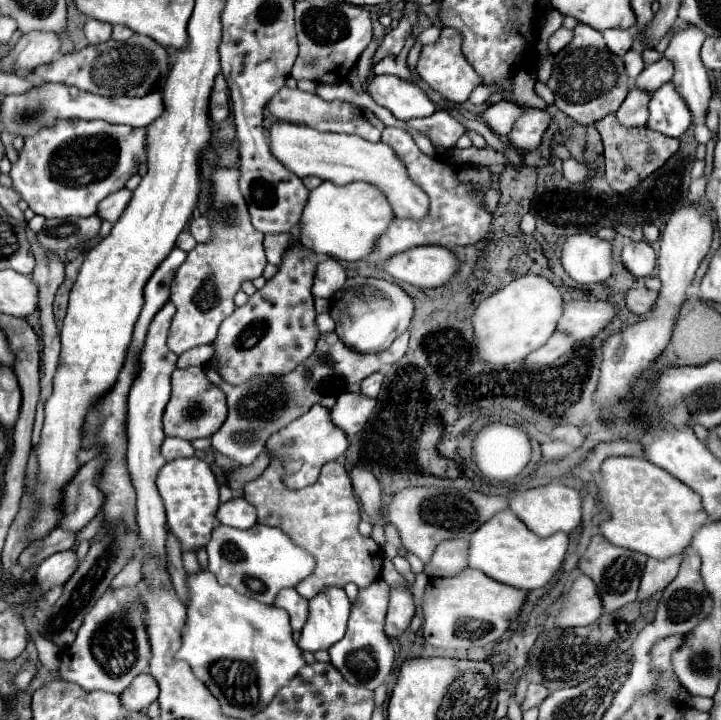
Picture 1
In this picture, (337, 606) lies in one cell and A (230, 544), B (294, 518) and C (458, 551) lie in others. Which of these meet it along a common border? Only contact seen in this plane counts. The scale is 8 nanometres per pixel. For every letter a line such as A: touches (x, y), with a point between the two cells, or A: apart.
A: apart
B: touches (326, 587)
C: apart

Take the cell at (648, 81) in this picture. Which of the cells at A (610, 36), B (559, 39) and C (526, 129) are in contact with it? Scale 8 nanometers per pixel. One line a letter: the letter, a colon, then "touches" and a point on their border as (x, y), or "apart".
A: apart
B: apart
C: apart

